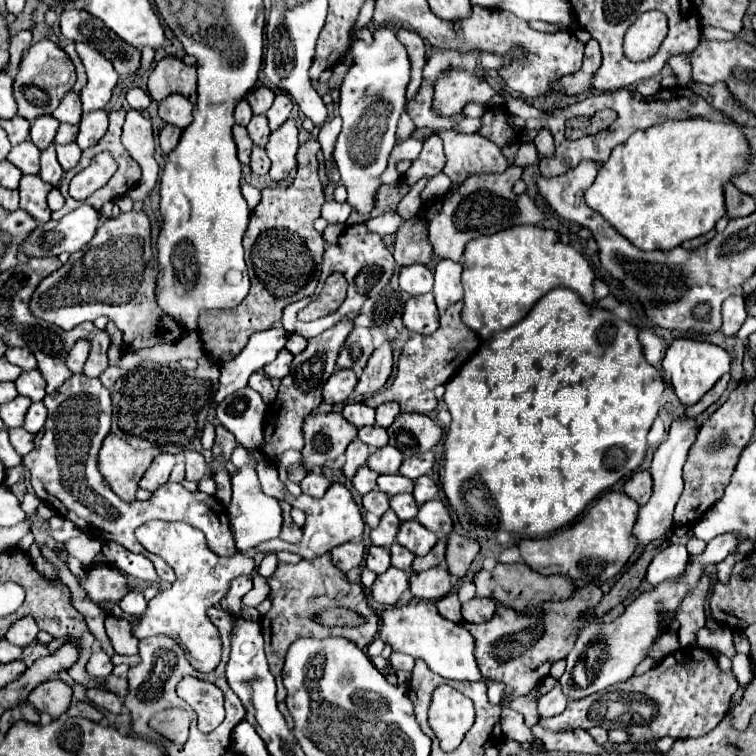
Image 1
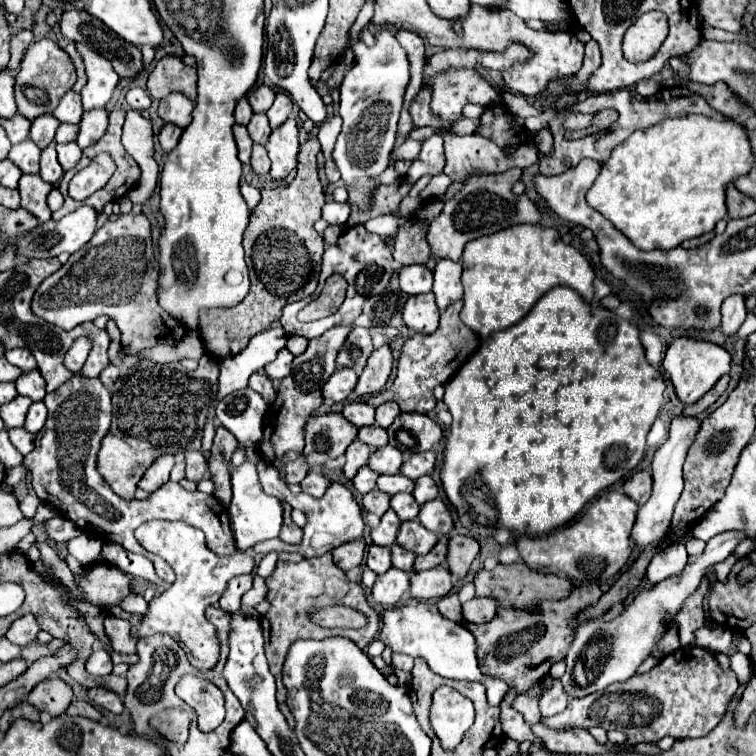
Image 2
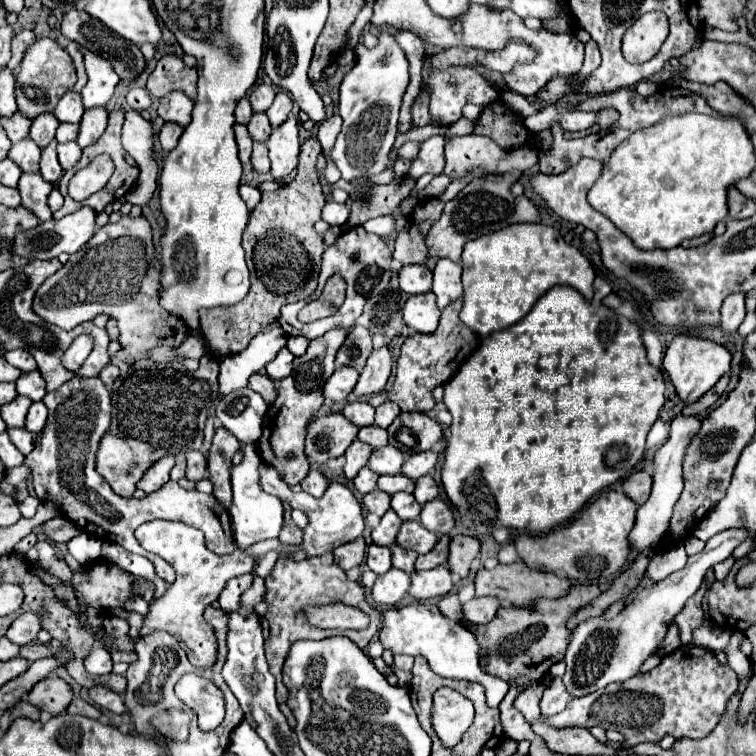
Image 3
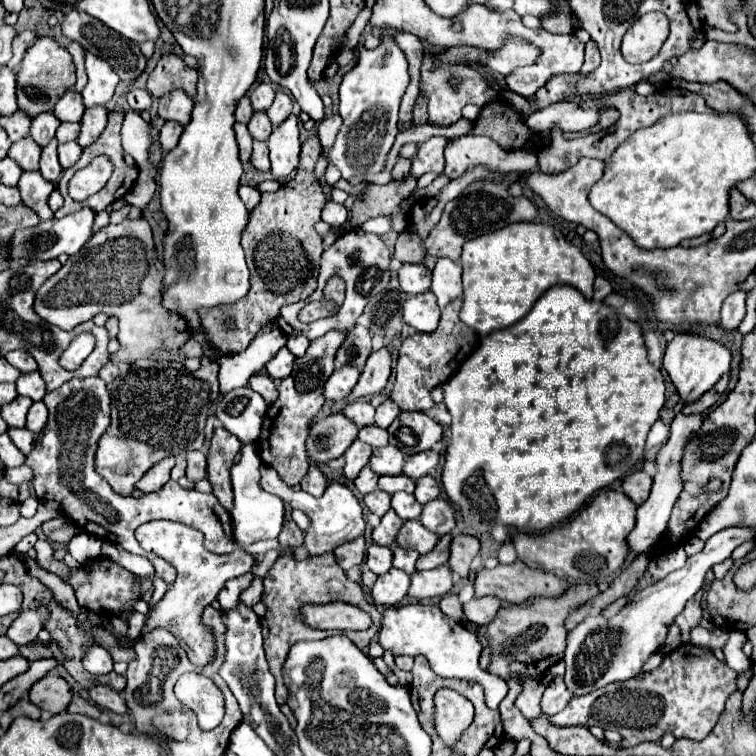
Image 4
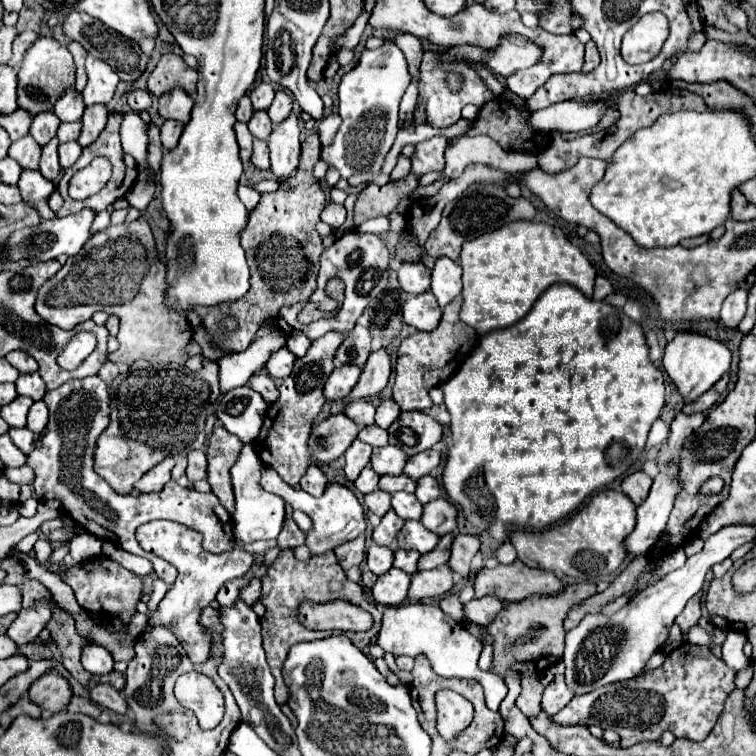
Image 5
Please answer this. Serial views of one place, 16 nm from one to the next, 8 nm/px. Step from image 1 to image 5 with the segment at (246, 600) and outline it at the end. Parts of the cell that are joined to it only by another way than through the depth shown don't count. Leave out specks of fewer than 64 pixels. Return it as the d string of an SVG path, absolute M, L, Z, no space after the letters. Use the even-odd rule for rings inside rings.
M252 576L250 582L248 582L248 586L244 586L244 588L240 590L240 598L242 598L246 604L252 606L252 604L258 600L258 596L260 596L260 578Z

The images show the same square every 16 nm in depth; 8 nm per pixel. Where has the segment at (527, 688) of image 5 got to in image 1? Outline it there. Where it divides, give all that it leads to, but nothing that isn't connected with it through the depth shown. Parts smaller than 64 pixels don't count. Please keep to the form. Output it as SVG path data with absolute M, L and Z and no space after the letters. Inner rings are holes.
M525 696L517 697L512 700L510 707L523 713L524 721L529 727L537 724L540 719L536 700L529 700Z

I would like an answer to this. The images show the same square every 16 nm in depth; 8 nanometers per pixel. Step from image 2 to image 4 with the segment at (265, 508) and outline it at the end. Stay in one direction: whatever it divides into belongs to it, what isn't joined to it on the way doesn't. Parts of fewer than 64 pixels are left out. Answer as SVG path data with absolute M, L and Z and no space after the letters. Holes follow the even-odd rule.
M246 444L240 452L240 460L232 466L232 486L234 486L234 510L232 510L232 528L234 528L234 538L240 546L252 544L256 540L268 540L276 538L282 530L284 522L284 502L274 496L264 492L260 488L260 454L256 444Z

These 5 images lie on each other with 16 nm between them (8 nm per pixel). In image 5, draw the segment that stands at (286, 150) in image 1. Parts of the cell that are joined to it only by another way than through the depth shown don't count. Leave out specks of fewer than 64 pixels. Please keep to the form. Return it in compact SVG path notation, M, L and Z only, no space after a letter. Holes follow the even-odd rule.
M290 114L280 126L274 126L268 146L274 176L278 180L288 178L296 170L300 156L300 126L296 114Z

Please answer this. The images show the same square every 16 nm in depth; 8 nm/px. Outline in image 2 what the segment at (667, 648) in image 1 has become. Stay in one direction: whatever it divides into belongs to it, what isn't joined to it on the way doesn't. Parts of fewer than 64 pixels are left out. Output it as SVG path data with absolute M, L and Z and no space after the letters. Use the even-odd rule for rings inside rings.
M668 628L668 632L664 634L664 638L660 640L660 644L654 648L654 652L652 652L652 656L658 656L658 658L662 658L662 656L668 656L668 654L672 654L674 650L678 650L680 648L680 638L678 638L678 628Z

